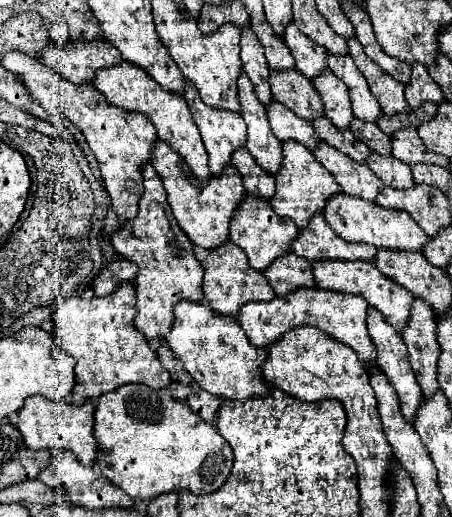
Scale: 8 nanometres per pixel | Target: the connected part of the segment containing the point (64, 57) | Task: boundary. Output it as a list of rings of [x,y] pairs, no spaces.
[[[70,39],[64,47],[48,43],[48,47],[40,51],[40,61],[44,61],[48,67],[72,83],[90,83],[96,69],[116,65],[122,61],[122,57],[120,51],[106,39],[92,43]]]

